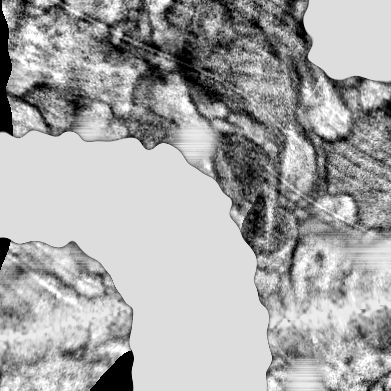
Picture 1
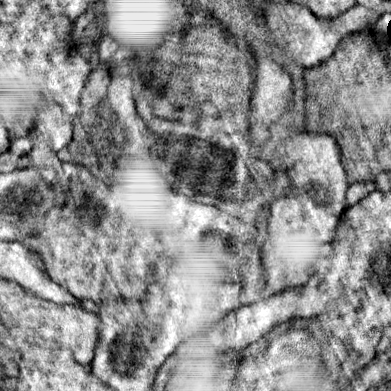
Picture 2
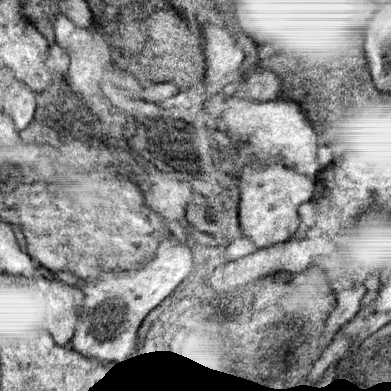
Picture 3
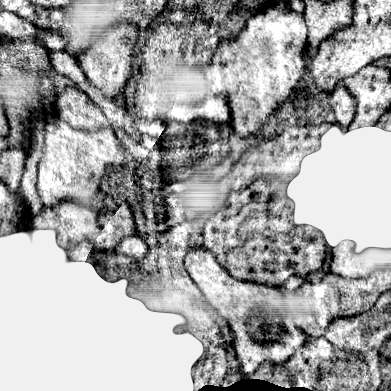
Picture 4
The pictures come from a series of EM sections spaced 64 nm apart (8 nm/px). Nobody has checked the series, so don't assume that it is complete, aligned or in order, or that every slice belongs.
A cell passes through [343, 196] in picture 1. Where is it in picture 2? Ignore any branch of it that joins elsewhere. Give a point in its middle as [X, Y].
[307, 159]

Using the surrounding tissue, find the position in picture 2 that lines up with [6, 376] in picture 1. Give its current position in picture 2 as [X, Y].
[25, 371]

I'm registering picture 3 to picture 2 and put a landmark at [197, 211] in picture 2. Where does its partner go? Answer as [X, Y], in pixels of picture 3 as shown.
[176, 189]

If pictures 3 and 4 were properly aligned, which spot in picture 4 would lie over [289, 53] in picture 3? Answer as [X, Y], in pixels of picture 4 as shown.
[47, 72]

